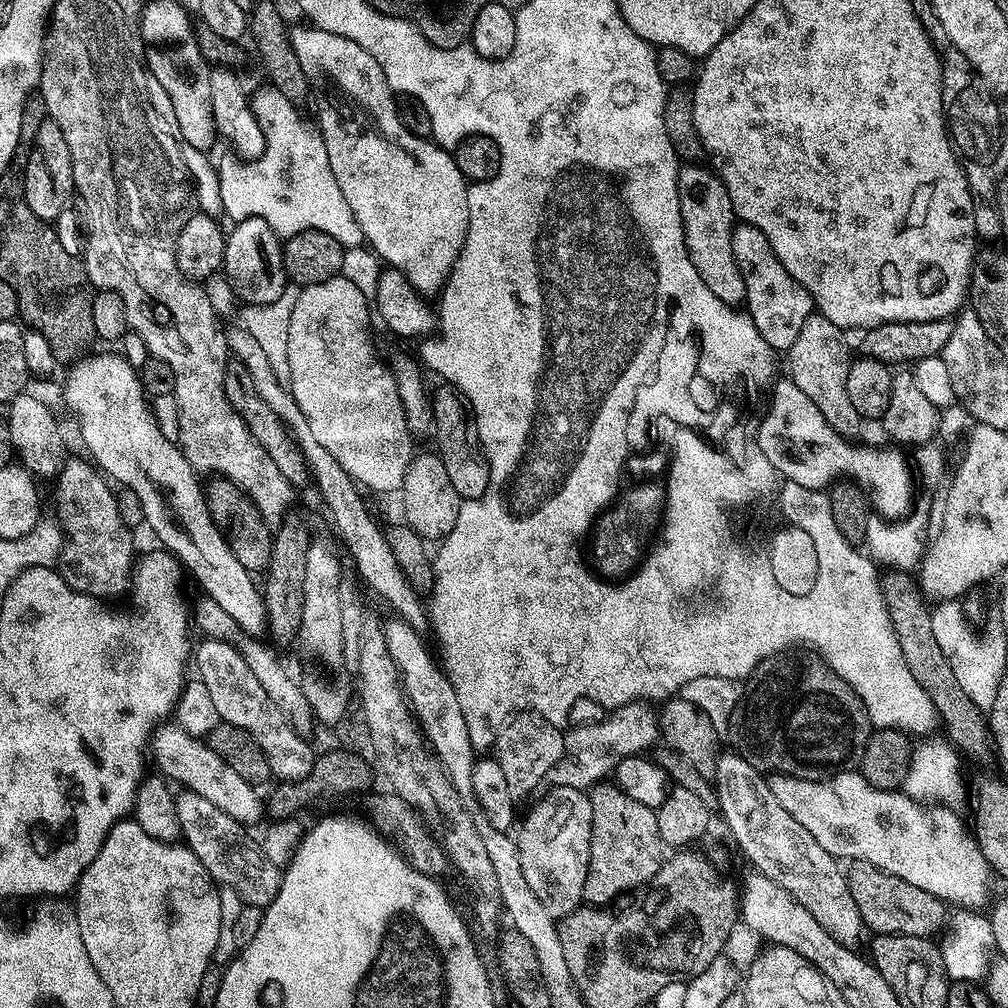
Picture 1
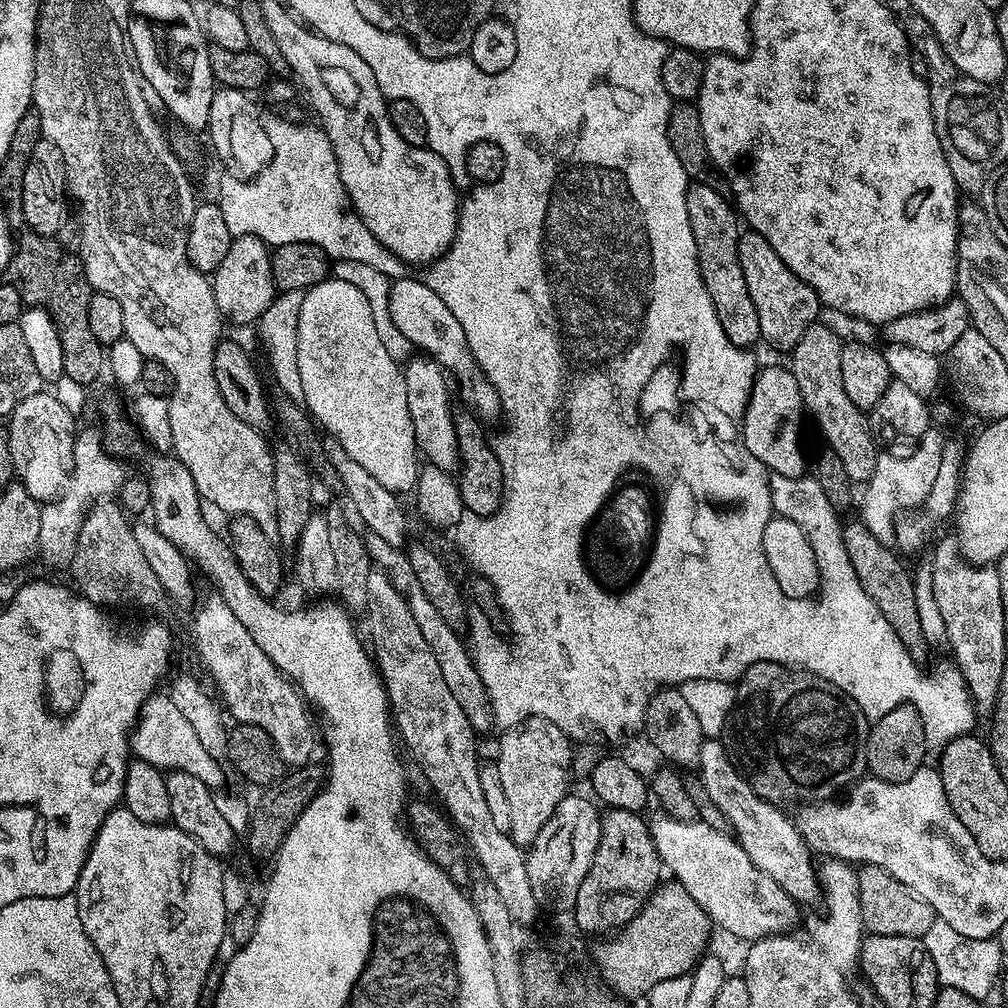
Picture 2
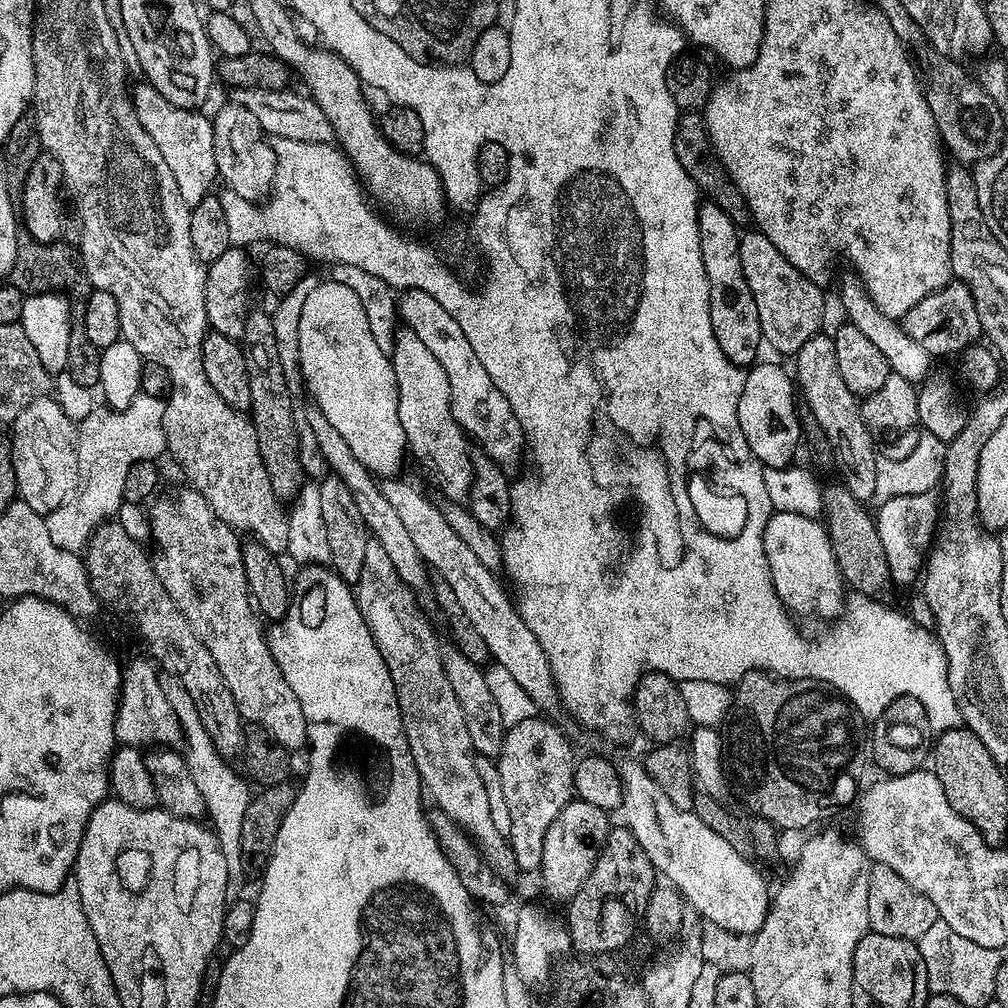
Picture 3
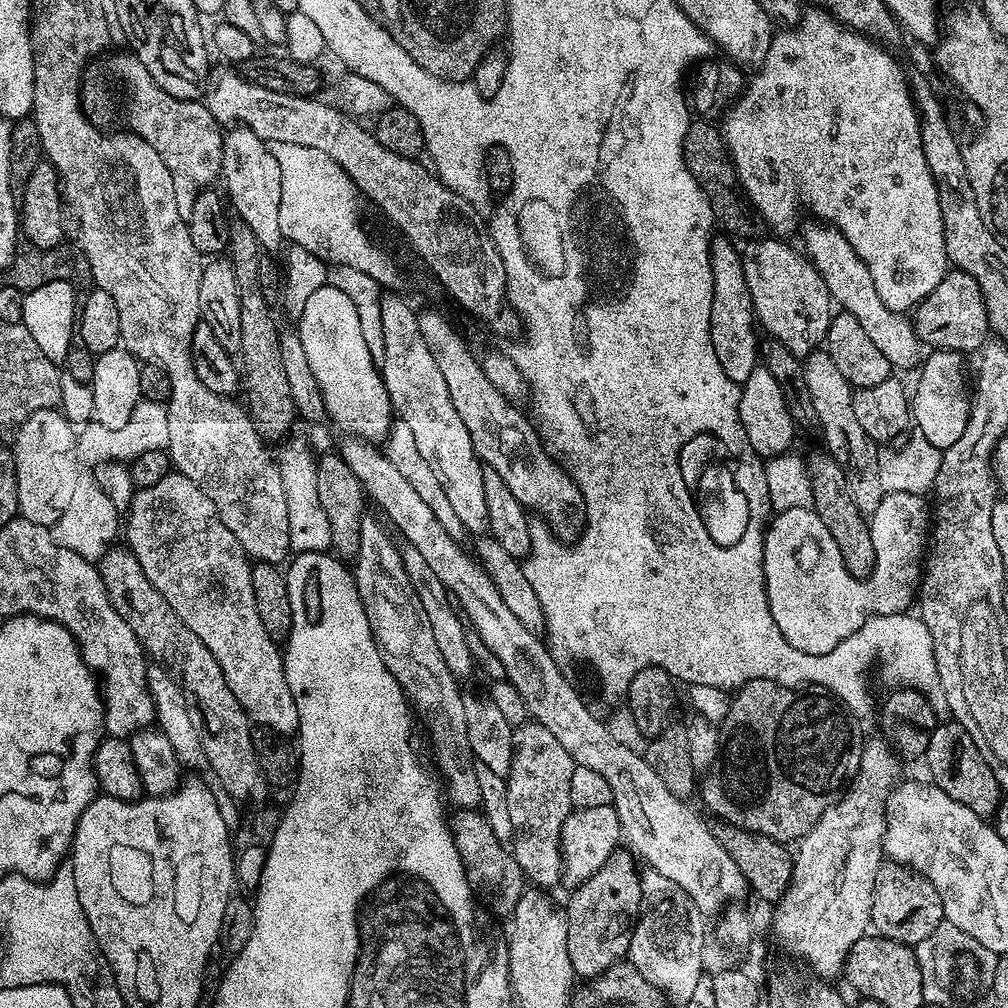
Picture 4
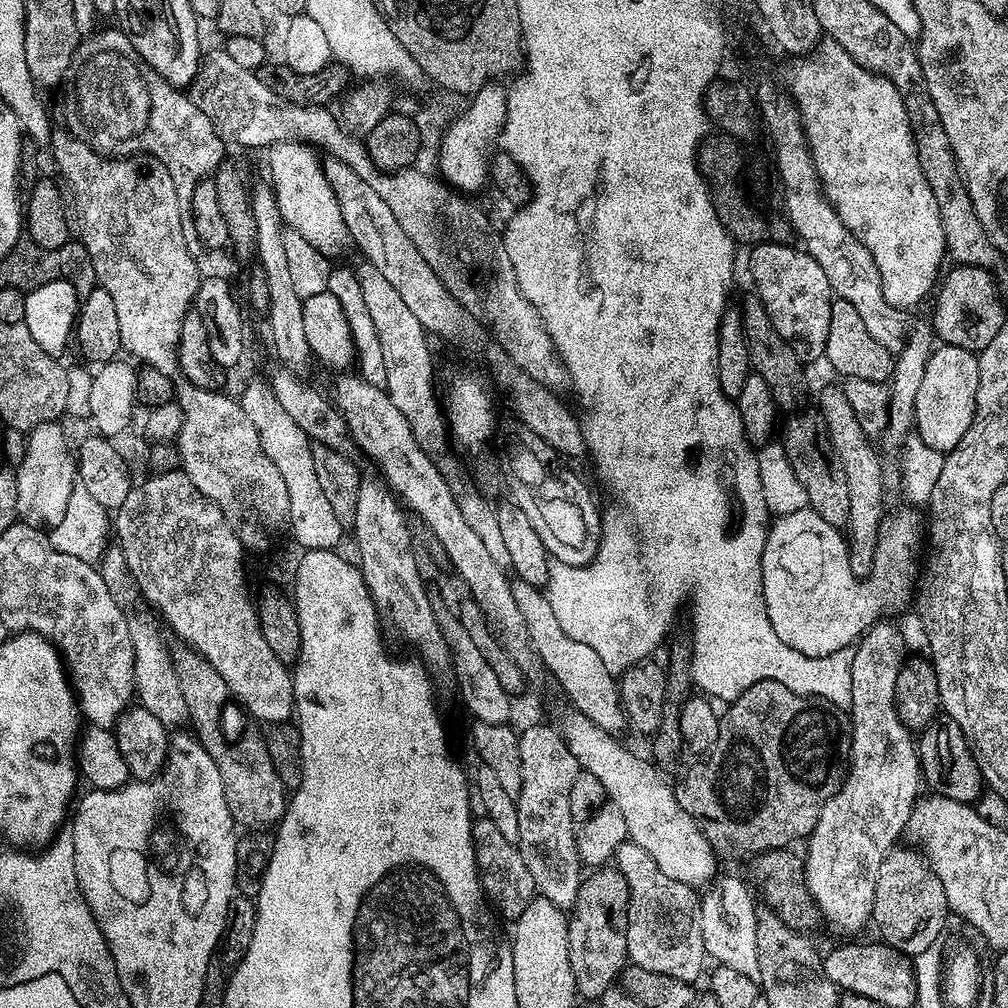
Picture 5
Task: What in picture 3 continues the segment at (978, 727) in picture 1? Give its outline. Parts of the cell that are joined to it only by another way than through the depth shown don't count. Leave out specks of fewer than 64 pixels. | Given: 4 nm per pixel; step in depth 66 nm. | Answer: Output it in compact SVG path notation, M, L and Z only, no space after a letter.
M825 483L822 488L824 494L824 510L822 522L828 532L828 537L834 550L834 558L838 562L845 585L853 593L875 597L884 587L889 587L888 559L886 558L885 537L880 537L872 516L867 512L865 505L844 483Z

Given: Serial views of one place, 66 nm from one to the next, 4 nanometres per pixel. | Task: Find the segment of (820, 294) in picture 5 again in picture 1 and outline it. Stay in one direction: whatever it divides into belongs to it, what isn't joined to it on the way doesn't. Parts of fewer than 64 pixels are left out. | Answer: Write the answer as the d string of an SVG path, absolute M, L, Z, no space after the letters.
M737 223L732 231L732 241L738 270L742 270L742 282L746 282L746 315L753 320L754 326L771 348L780 354L787 353L788 348L794 346L806 318L813 315L812 296L806 286L802 286L802 282L798 282L798 278L794 278L794 274L790 274L782 262L778 262L778 254L774 254L770 242L766 242L766 234L762 234L758 226Z

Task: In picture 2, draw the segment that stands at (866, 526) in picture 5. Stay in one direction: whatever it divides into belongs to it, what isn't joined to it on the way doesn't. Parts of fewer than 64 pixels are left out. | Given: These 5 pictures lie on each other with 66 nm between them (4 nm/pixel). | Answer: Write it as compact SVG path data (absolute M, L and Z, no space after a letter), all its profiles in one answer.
M817 322L811 328L806 330L806 334L802 334L802 338L796 344L790 353L790 367L794 374L794 382L798 382L798 390L804 399L804 406L809 417L816 419L816 424L820 427L820 432L824 435L824 444L833 448L838 454L838 458L842 458L846 474L850 474L850 478L854 482L867 482L871 475L874 474L876 457L878 448L876 448L876 440L872 437L872 428L868 425L865 413L858 406L854 406L854 402L850 402L850 397L846 394L846 389L842 387L842 350L844 344L840 336L832 328L827 328L823 322Z

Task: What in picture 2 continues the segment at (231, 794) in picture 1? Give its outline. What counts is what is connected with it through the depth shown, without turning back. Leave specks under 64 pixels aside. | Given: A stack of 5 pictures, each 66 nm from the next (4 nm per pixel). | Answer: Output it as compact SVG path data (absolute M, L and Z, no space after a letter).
M160 695L149 696L140 707L140 719L136 721L130 733L131 755L161 770L192 774L208 789L216 790L224 780L224 772L220 769L221 761L212 756L202 746L202 742L198 742L198 734L194 734L190 721L182 715L182 710L174 706L171 695Z

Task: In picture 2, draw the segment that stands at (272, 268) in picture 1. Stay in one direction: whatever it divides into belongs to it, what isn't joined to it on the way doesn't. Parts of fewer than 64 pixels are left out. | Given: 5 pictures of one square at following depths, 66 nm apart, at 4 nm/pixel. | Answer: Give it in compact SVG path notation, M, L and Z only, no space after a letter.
M256 236L235 237L226 258L222 258L222 266L218 266L211 273L210 279L214 302L221 317L232 324L255 325L278 292L272 277L272 254L269 245Z

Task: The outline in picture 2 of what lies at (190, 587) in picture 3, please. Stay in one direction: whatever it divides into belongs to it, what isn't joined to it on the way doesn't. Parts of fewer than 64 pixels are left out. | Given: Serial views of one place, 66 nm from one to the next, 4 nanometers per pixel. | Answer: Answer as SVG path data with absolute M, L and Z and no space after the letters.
M218 594L211 595L201 602L192 632L196 635L196 652L220 691L219 699L222 704L224 699L226 712L228 707L227 715L232 715L233 721L266 730L285 765L307 765L313 759L316 744L318 748L318 732L308 721L309 709L304 697L296 685L274 666L274 662L262 654L258 642L250 638L250 630L234 618L234 610L226 606L224 599Z

